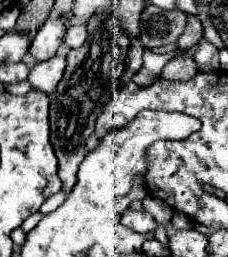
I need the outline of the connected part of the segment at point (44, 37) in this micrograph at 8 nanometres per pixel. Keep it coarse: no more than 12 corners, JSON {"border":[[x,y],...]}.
{"border":[[49,16],[33,36],[29,56],[53,58],[65,38],[63,18]]}

